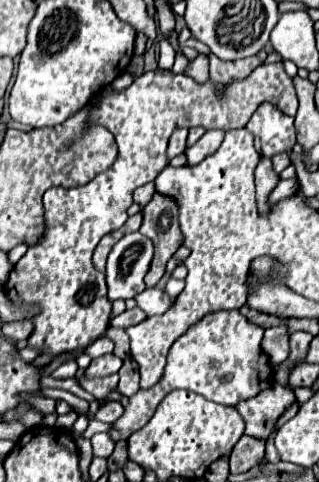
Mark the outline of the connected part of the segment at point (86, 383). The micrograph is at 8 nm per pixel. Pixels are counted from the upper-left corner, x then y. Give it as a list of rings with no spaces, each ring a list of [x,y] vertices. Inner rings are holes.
[[[118,374],[106,376],[106,378],[78,378],[82,388],[88,390],[90,394],[94,394],[98,400],[104,400],[108,394],[112,394],[118,388]]]

